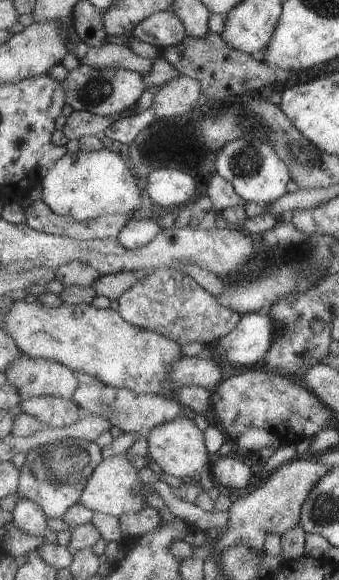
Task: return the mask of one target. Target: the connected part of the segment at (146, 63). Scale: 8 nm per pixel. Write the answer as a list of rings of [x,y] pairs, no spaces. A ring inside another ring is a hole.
[[[106,43],[100,48],[89,47],[86,56],[80,60],[83,65],[96,68],[125,68],[135,70],[143,76],[151,71],[154,60],[135,55],[127,43]]]

